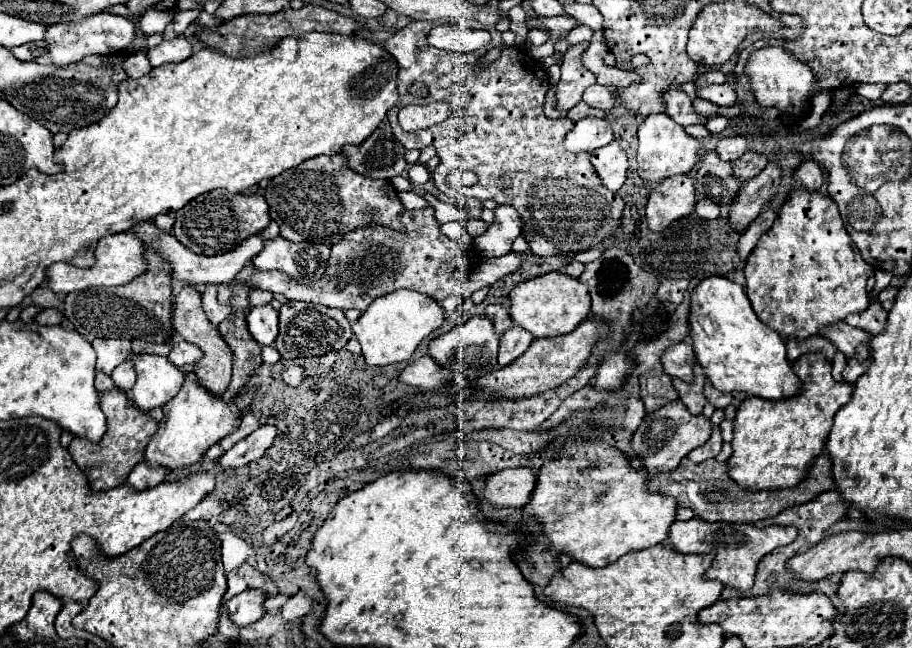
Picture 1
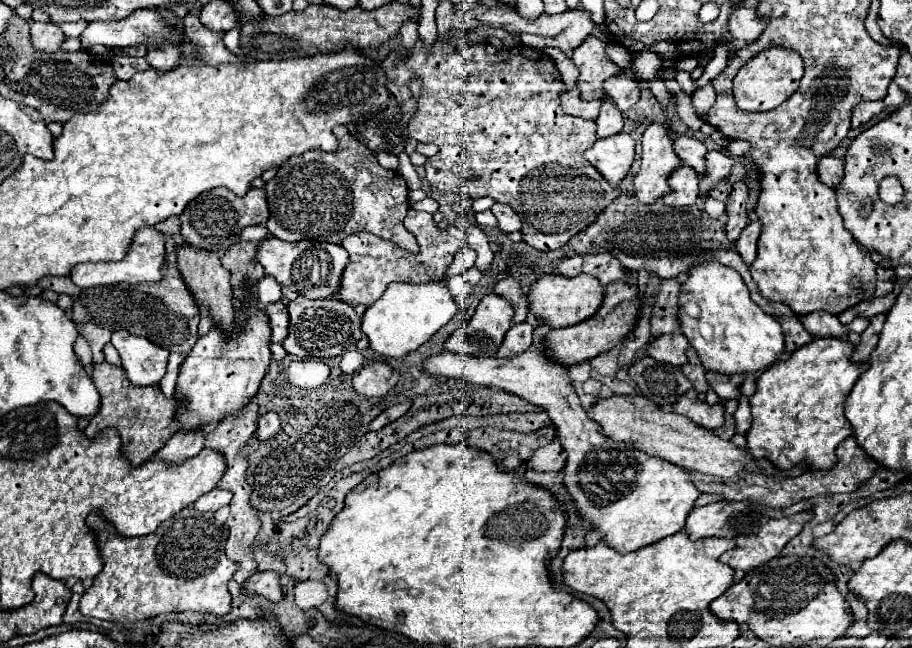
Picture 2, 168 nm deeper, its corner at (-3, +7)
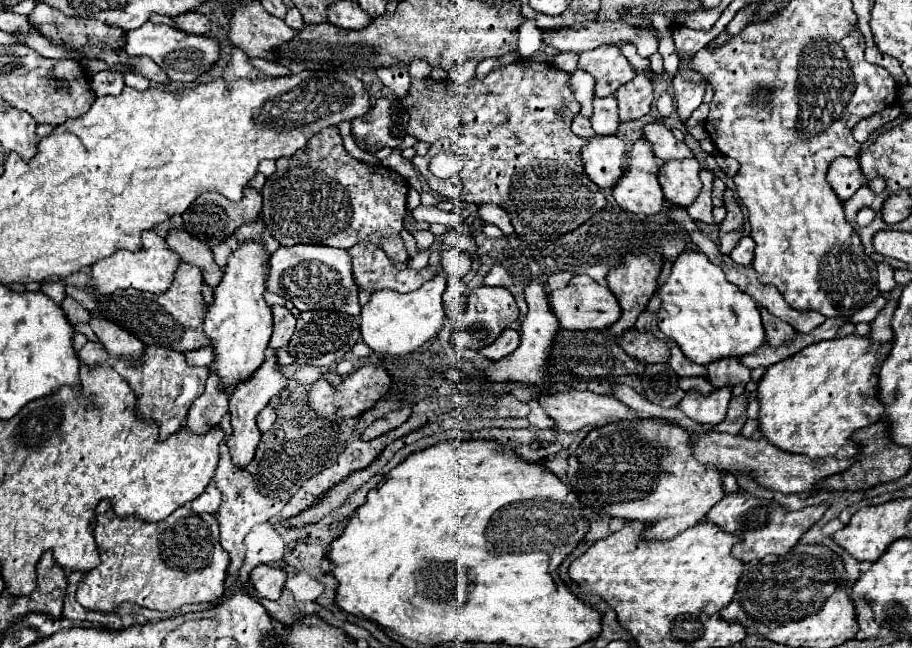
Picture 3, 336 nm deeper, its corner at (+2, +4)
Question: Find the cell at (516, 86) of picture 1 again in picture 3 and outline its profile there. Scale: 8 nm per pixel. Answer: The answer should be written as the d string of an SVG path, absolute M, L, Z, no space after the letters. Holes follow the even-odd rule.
M513 62L491 70L483 80L471 78L465 84L423 78L411 80L411 88L405 96L397 96L397 102L409 112L407 134L429 144L427 156L415 156L411 164L425 176L435 194L447 198L461 198L469 204L497 204L511 214L511 222L519 240L541 242L567 234L587 222L595 212L605 208L605 192L589 180L581 164L581 148L589 138L573 134L571 120L579 112L569 84L569 74L547 62ZM437 152L453 152L463 160L463 168L447 178L439 180L429 172L429 160Z

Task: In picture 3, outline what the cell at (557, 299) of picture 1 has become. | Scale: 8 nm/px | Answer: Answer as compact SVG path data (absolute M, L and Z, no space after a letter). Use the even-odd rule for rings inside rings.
M573 276L563 290L553 290L549 292L547 298L561 328L567 328L567 330L605 330L621 314L617 298L611 294L611 290L591 280L589 276Z

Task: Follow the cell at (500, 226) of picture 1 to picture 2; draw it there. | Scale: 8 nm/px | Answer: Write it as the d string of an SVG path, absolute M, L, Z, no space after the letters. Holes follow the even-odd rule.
M494 203L494 205L490 207L490 211L496 215L500 231L504 231L504 233L520 231L520 227L522 227L520 217L518 217L518 215L508 207L508 205L504 205L504 203Z

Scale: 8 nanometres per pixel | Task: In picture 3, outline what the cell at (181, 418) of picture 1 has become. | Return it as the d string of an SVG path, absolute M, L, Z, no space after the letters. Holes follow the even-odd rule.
M247 242L241 244L227 260L225 276L221 284L213 290L213 302L207 308L205 320L203 320L203 334L209 338L209 348L215 352L215 362L211 364L211 374L219 378L219 388L225 392L231 392L237 384L247 382L255 370L265 362L267 344L273 332L273 318L271 308L267 306L263 292L265 292L265 276L267 276L267 254L261 244Z

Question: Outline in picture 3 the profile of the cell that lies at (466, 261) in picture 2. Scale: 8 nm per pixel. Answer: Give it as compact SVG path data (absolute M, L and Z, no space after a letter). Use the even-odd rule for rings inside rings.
M435 276L425 282L419 290L401 294L393 290L377 290L371 294L371 300L361 308L361 336L365 344L377 354L389 356L405 356L431 340L445 324L445 308L443 308L443 290L445 278Z

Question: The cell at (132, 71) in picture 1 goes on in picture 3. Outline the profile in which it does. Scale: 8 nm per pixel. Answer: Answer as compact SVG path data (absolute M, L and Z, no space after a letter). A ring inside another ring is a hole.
M97 72L91 76L91 88L97 96L119 96L125 88L121 72Z

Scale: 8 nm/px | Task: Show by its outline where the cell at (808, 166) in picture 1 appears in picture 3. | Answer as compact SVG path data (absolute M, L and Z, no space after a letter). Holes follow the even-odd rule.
M835 158L835 162L827 170L827 182L841 200L851 198L851 194L855 194L855 190L865 184L857 158Z

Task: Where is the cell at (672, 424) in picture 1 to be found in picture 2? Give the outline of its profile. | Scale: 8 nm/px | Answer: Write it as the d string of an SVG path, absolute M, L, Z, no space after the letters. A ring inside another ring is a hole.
M690 389L686 395L682 395L676 401L674 411L680 415L686 415L696 425L708 427L708 429L716 429L724 423L724 399L720 399L716 405L708 405L706 401L698 399L696 389Z

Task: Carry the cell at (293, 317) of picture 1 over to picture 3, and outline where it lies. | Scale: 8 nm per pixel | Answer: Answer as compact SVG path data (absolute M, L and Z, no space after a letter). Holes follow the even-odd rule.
M311 310L299 314L293 338L287 344L287 352L295 358L297 364L329 366L339 362L347 352L351 352L357 340L359 340L359 324L355 316L333 310Z

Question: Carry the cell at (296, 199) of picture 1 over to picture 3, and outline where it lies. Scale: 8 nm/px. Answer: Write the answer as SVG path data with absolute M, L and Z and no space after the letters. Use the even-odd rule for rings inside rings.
M337 126L323 128L307 150L291 158L279 158L277 170L267 178L263 194L263 224L281 246L323 244L351 248L357 242L373 242L393 262L407 262L399 232L407 210L407 180L391 168L369 166L349 156Z

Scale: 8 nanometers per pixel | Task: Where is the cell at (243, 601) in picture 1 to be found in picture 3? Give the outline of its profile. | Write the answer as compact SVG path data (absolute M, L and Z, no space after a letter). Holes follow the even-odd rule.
M257 566L251 576L249 576L249 588L255 592L255 596L259 598L267 598L267 600L277 600L281 596L281 590L285 586L287 574L285 570L279 568L271 568L271 566Z

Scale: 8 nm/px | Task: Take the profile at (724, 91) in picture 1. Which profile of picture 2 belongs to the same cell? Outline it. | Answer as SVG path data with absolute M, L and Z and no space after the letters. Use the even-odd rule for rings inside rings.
M676 71L676 81L682 85L682 89L692 95L694 93L694 87L696 87L696 81L686 73L686 71Z

